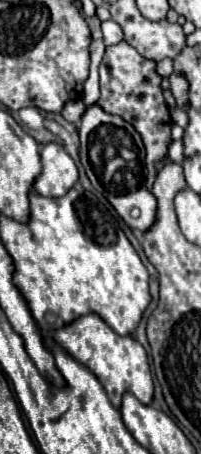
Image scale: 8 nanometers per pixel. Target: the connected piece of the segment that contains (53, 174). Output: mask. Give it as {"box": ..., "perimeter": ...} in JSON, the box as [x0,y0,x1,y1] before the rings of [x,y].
{"box":[35,143,79,197],"perimeter":[[[59,143],[41,147],[41,163],[43,171],[35,181],[35,191],[43,197],[63,197],[79,179],[75,161]]]}

